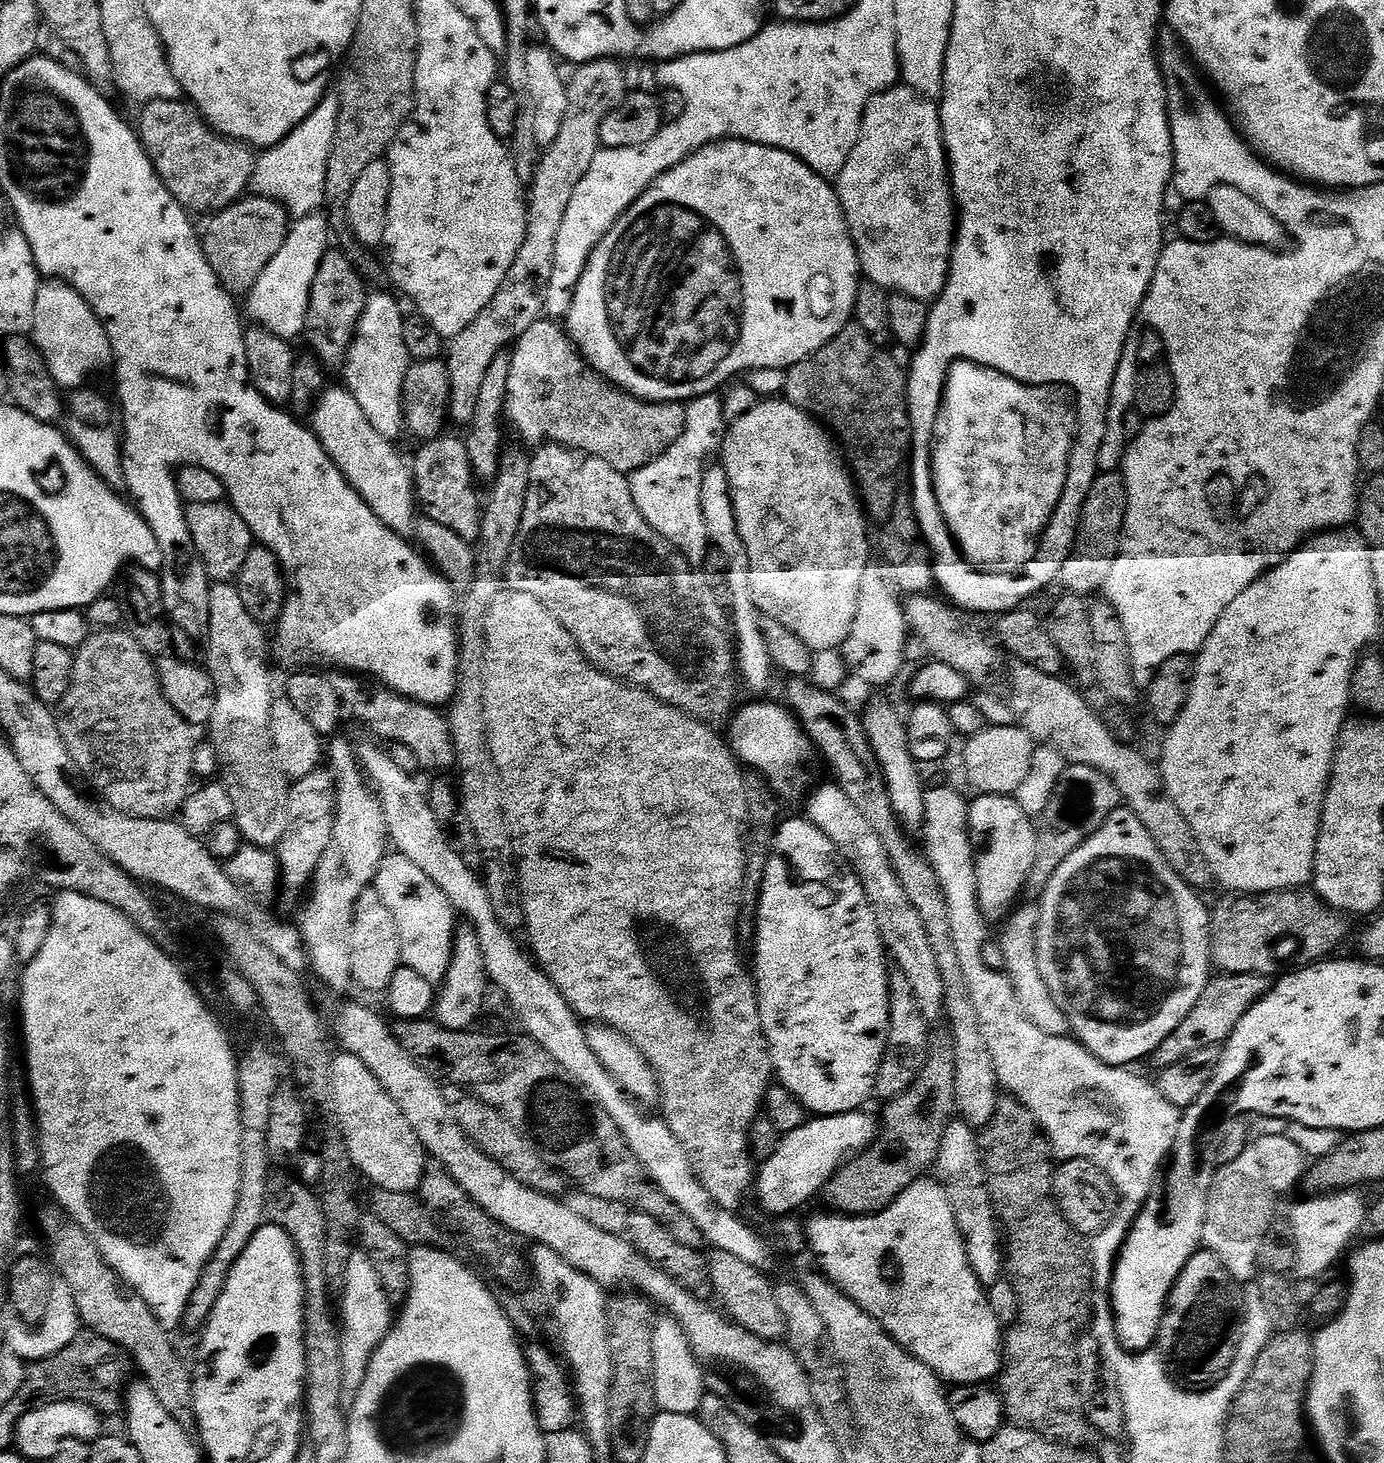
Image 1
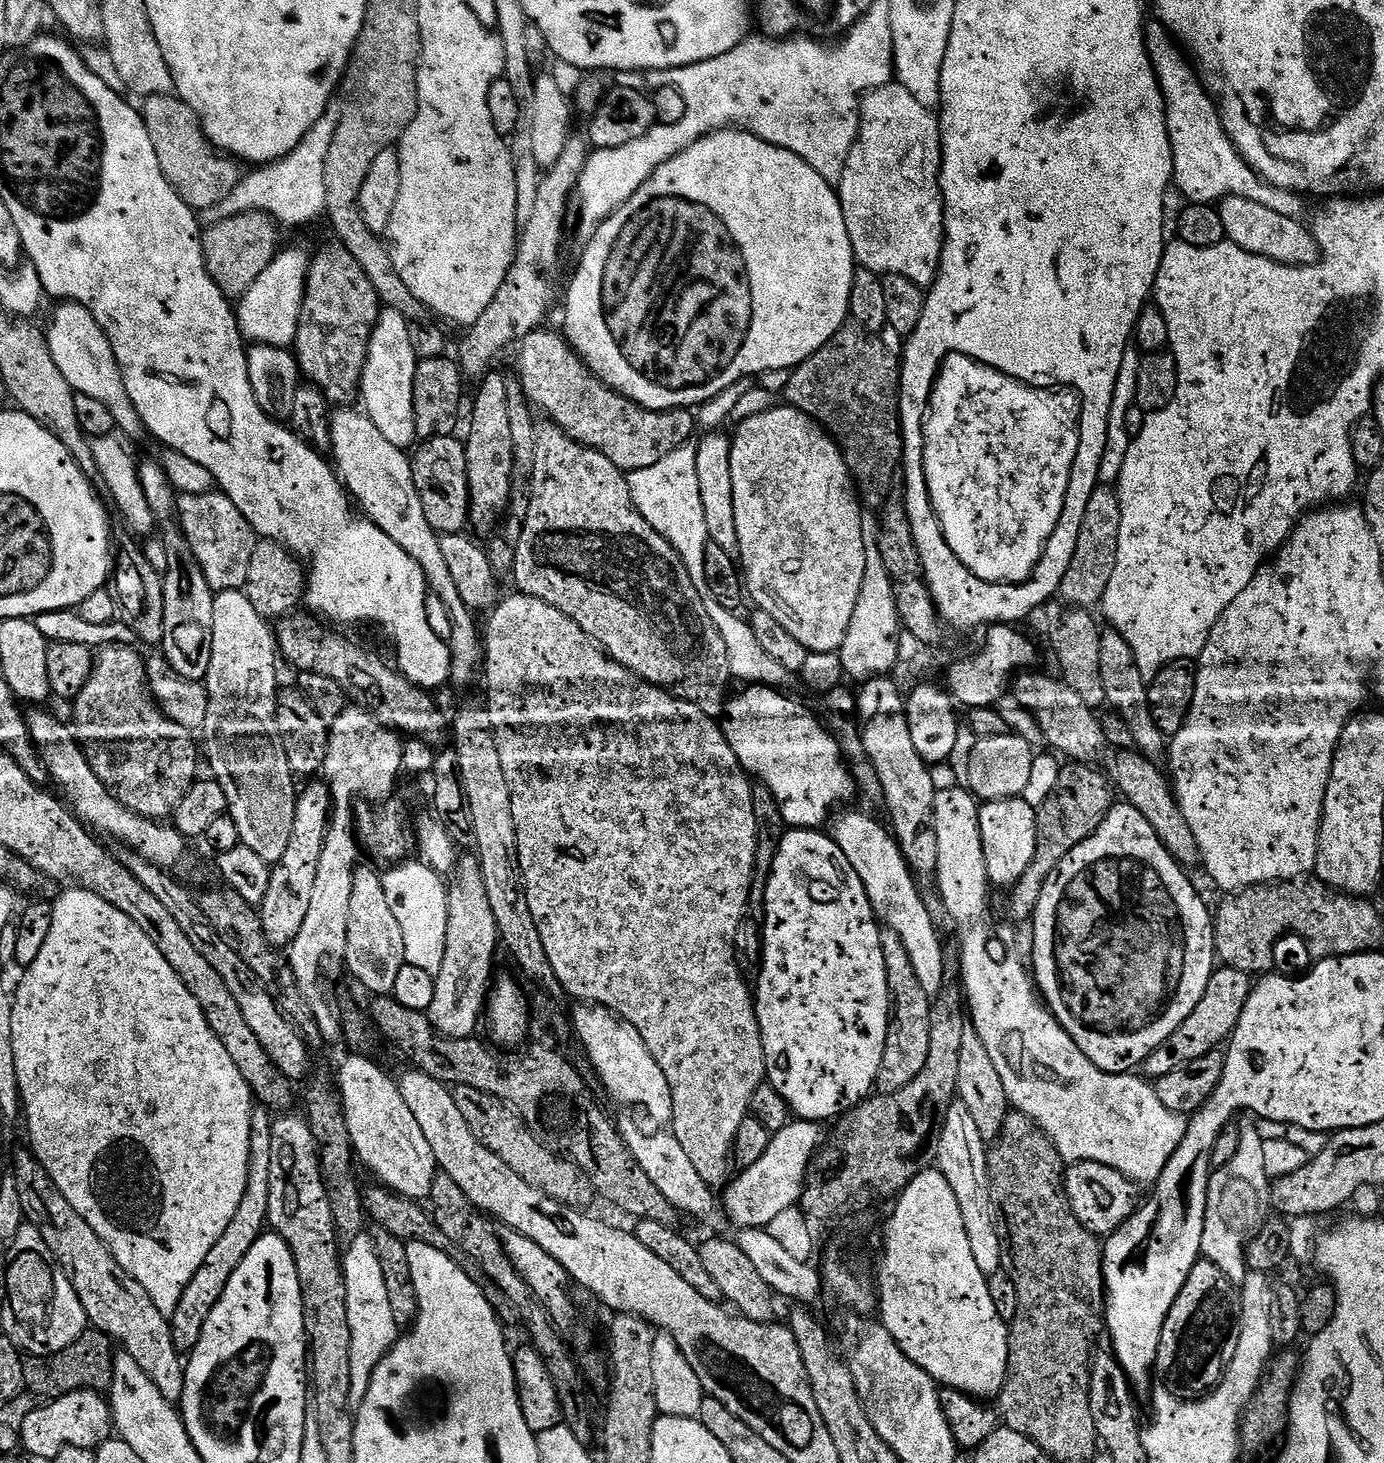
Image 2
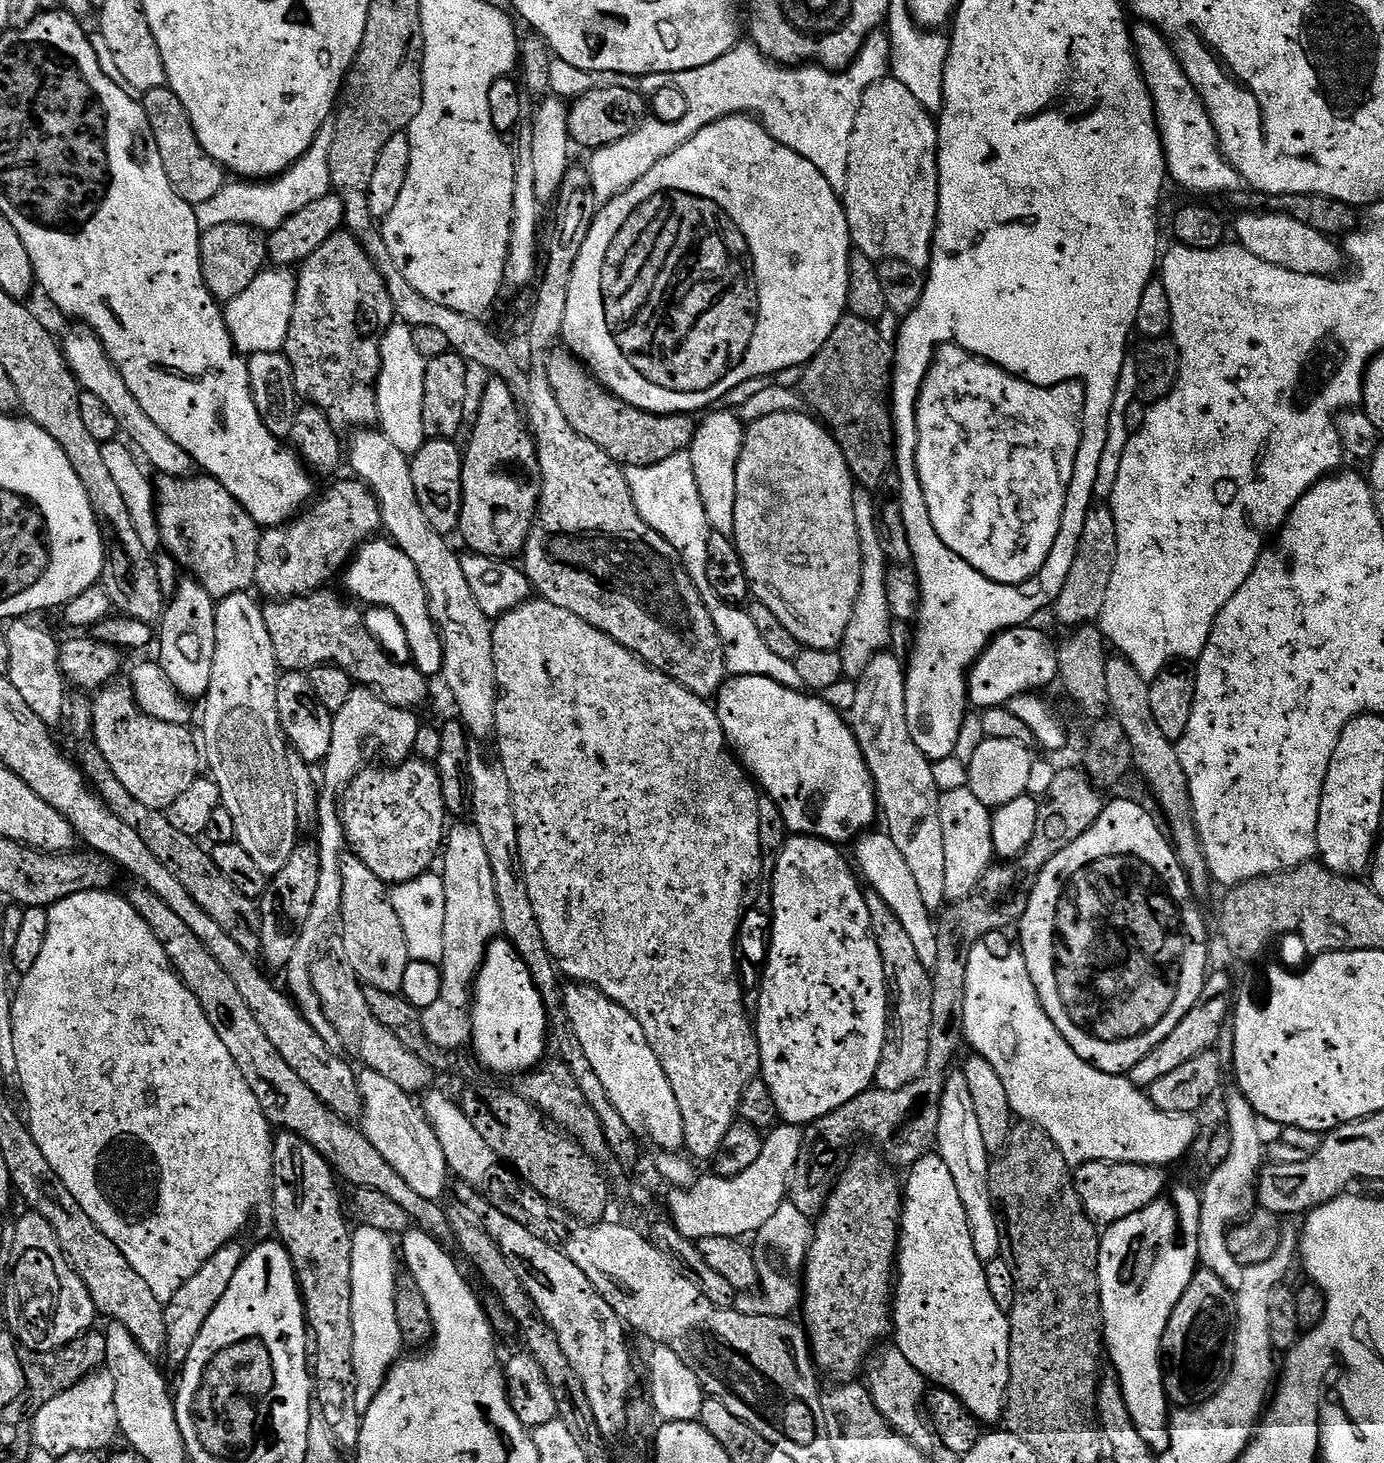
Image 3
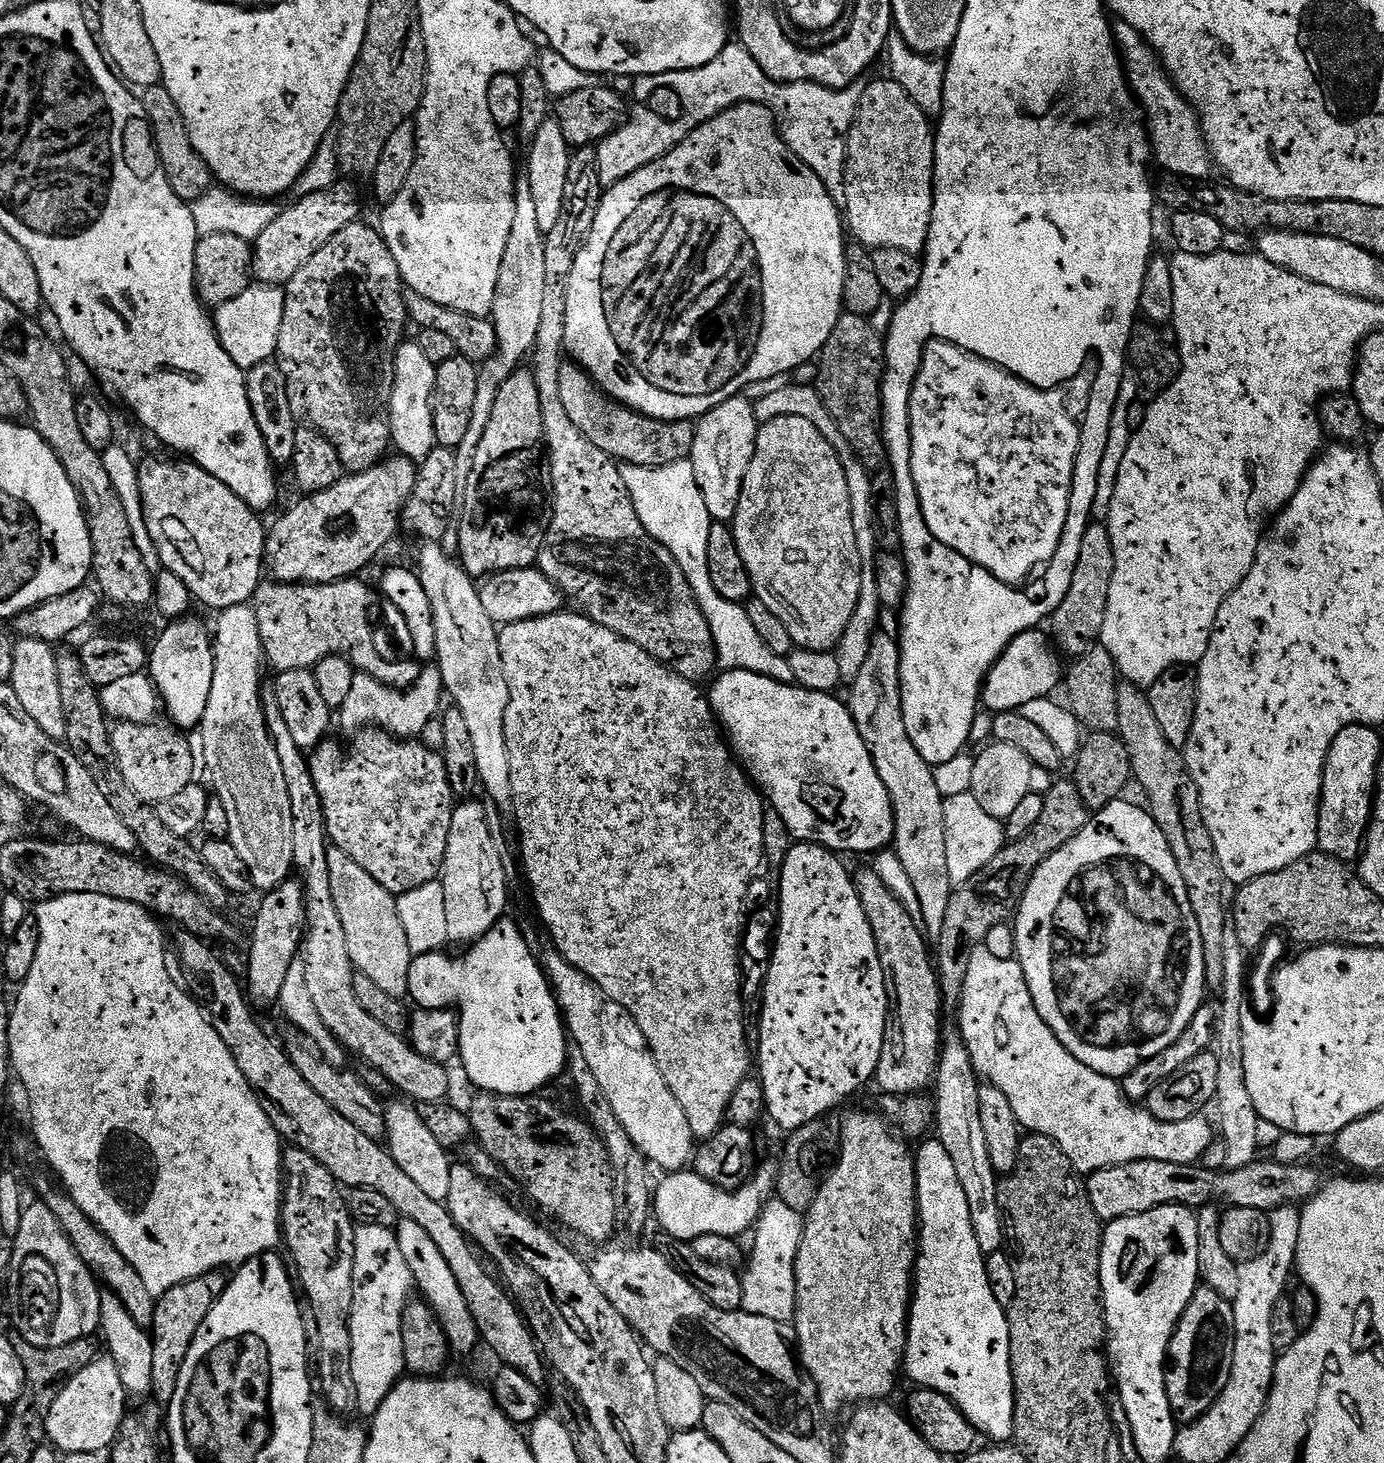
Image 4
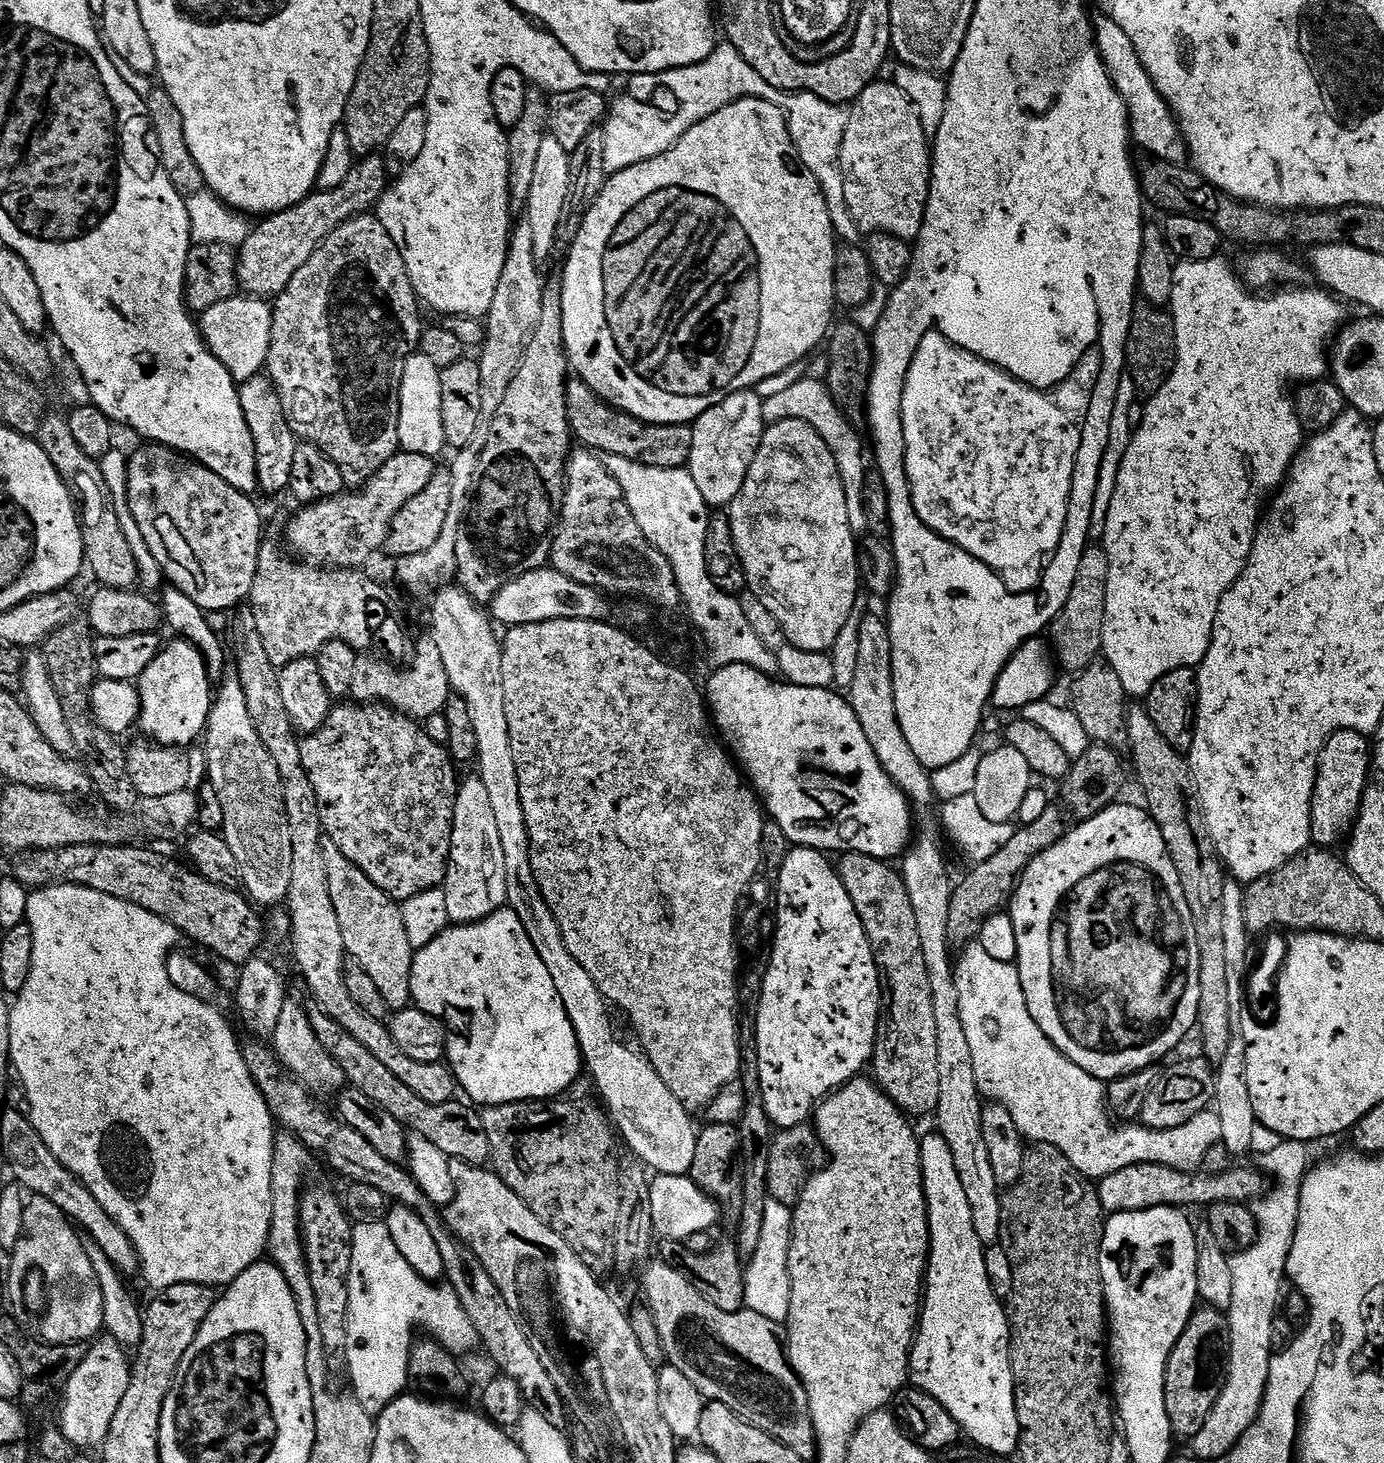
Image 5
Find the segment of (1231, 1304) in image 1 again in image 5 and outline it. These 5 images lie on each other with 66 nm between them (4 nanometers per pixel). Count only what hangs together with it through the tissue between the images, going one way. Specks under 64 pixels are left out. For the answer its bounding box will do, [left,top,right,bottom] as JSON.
[1164,1307,1232,1442]

